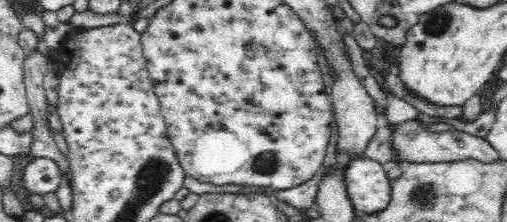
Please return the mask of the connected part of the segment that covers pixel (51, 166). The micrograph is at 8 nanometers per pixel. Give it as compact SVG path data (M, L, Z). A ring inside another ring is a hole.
M33 157L25 168L22 168L21 188L32 194L56 192L63 181L64 172L54 159Z

